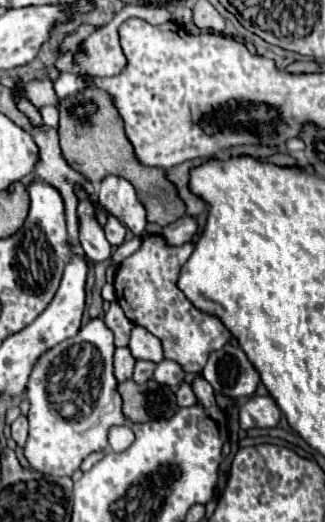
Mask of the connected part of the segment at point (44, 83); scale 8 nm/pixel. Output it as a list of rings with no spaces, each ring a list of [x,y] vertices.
[[[35,78],[35,80],[31,80],[31,82],[25,86],[25,94],[29,96],[29,100],[31,100],[37,108],[59,102],[59,98],[57,98],[57,94],[55,94],[55,90],[53,90],[51,78]]]

